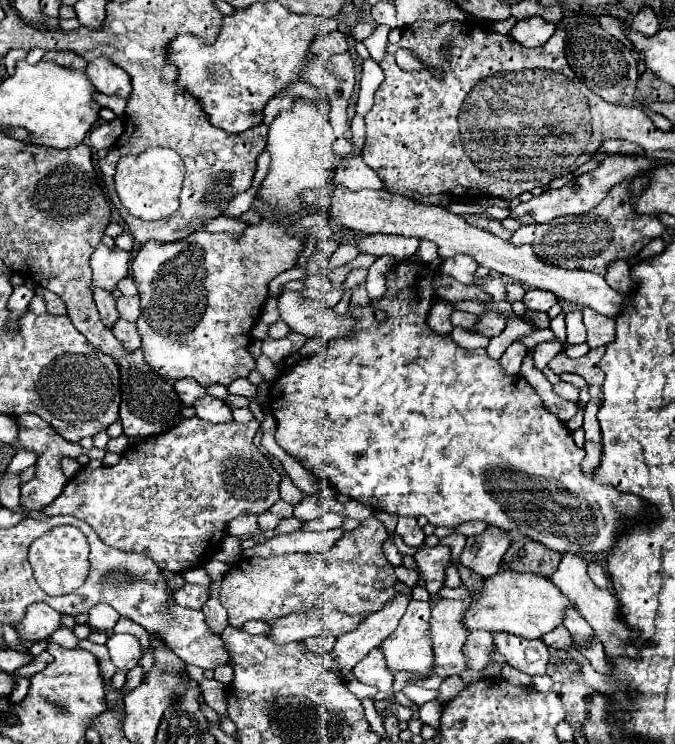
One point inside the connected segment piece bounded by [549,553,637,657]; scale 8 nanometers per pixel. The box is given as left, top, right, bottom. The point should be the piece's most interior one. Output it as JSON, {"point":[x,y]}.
{"point":[599,606]}

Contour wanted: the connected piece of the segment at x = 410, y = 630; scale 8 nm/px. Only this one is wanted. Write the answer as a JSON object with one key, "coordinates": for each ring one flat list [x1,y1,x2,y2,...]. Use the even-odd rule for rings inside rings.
{"coordinates":[[413,599,407,607,407,613,399,621,399,627,383,641,381,649,387,659,387,667,393,673,397,673,401,669,417,671,423,675,433,673,433,647,429,643,429,611,431,611,429,601,415,601]]}

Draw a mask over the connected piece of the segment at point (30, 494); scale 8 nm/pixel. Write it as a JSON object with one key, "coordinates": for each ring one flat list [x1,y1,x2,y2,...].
{"coordinates":[[25,413,25,415,17,417,17,425,19,425,19,433,17,433,15,449,17,451,31,451,31,453,37,455,35,477,21,487,21,505,25,509,43,509,43,507,47,507,49,503,53,503,59,497,65,483,69,481,63,475,63,469,61,469,61,459,63,457,77,459,79,455,87,455,90,459,103,459,107,452,106,449,97,449,96,447,83,449,79,443,69,443,47,421,43,421,37,415,31,415,31,413]]}

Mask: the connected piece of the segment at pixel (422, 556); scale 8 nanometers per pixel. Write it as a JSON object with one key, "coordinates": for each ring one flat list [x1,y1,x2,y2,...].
{"coordinates":[[421,545,413,557,427,583,425,585,427,591,431,595,437,593,445,581,445,563,449,563,451,559,451,549,447,545,435,545,435,547]]}

